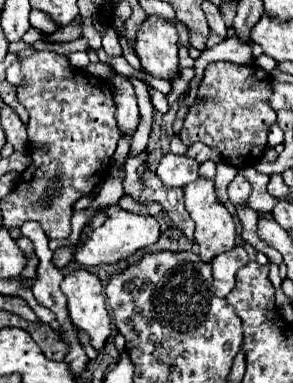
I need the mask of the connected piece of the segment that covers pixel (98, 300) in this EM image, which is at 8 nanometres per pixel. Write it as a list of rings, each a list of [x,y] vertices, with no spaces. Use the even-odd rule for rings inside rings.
[[[77,268],[63,278],[61,292],[67,296],[71,322],[91,336],[91,344],[97,350],[103,348],[111,334],[111,318],[105,308],[101,280],[89,270]]]

